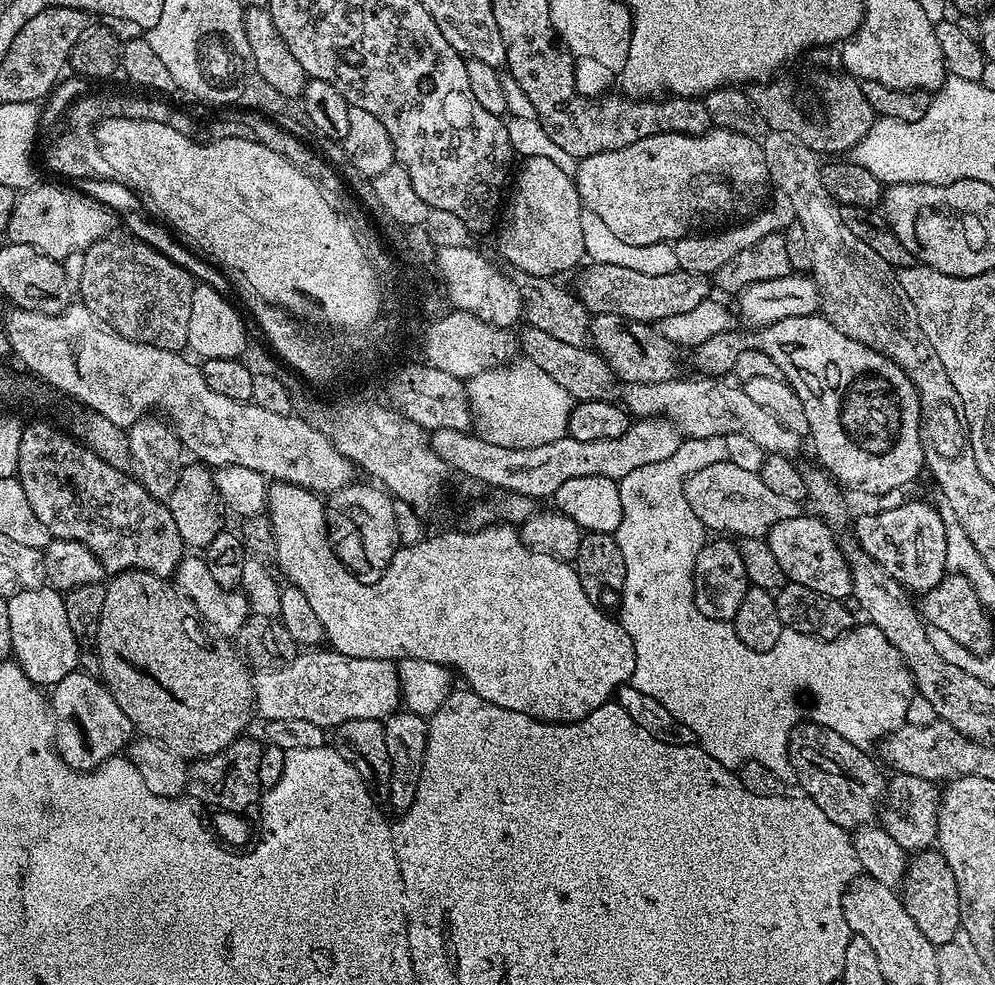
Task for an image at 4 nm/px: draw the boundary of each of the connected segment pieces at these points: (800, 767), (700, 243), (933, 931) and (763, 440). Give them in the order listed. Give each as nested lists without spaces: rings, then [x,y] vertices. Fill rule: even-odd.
[[[801,722],[788,739],[788,760],[792,764],[795,783],[804,787],[801,788],[803,795],[809,796],[822,809],[822,814],[830,818],[830,822],[849,830],[873,823],[884,799],[886,776],[880,773],[881,765],[875,759],[872,761],[868,755],[865,749],[854,746],[846,738],[842,738],[842,734],[834,734],[834,730],[821,724]]]
[[[776,192],[767,206],[743,222],[736,222],[723,230],[712,230],[707,234],[689,234],[675,241],[672,249],[678,258],[678,269],[681,272],[711,277],[722,266],[726,266],[726,262],[730,262],[730,258],[742,254],[742,250],[750,250],[750,246],[762,242],[762,238],[766,238],[766,234],[783,232],[794,223],[796,223],[796,215],[790,198],[786,194]],[[708,234],[709,236],[704,236]]]
[[[921,850],[909,859],[902,881],[902,899],[910,918],[914,918],[914,926],[926,934],[931,944],[945,944],[961,932],[960,903],[954,870],[950,870],[950,862],[946,862],[940,851]]]
[[[694,376],[692,380],[678,378],[660,383],[624,384],[621,398],[625,409],[636,418],[663,416],[671,420],[685,437],[710,438],[731,433],[746,434],[765,454],[795,457],[802,438],[794,430],[782,426],[770,410],[762,410],[744,393],[741,385],[718,380],[718,377]]]

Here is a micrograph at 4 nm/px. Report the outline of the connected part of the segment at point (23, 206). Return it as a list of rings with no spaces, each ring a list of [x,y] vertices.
[[[36,182],[17,195],[6,236],[13,244],[34,246],[34,250],[46,254],[50,259],[64,262],[70,254],[84,253],[88,247],[108,236],[114,228],[114,213],[80,191],[79,187],[63,188],[63,183],[56,183]]]

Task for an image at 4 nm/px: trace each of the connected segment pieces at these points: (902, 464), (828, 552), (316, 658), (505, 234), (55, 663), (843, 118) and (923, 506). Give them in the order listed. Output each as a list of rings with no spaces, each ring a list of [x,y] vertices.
[[[822,314],[782,318],[761,327],[759,332],[760,336],[750,334],[745,337],[746,347],[763,350],[774,361],[774,366],[778,366],[781,377],[796,391],[802,406],[806,406],[808,436],[816,447],[816,456],[821,460],[823,471],[837,484],[849,493],[884,496],[887,492],[906,487],[919,472],[925,471],[920,441],[920,399],[914,382],[910,382],[902,366],[850,338]]]
[[[801,514],[794,518],[782,518],[768,531],[767,542],[778,566],[782,566],[785,577],[798,586],[806,586],[810,590],[818,590],[818,594],[830,594],[830,598],[847,601],[852,596],[852,571],[848,569],[847,559],[841,545],[836,545],[837,533],[829,528],[819,516],[815,514]]]
[[[304,650],[296,655],[290,666],[282,670],[260,672],[254,680],[254,708],[264,722],[278,718],[303,718],[322,726],[326,730],[335,730],[338,725],[354,718],[374,718],[387,720],[401,707],[400,673],[397,665],[390,660],[378,658],[350,658],[335,650]]]
[[[544,155],[527,156],[523,159],[518,179],[518,190],[514,194],[514,210],[506,218],[499,219],[498,250],[515,271],[528,273],[534,277],[555,277],[555,272],[572,269],[585,257],[582,238],[581,214],[584,211],[580,203],[575,179],[561,164],[553,162]]]
[[[51,586],[26,590],[8,597],[12,656],[20,669],[38,686],[54,686],[77,671],[82,651],[66,619],[63,595]]]
[[[804,72],[796,77],[780,74],[767,82],[753,83],[747,94],[771,131],[794,134],[817,154],[846,154],[878,117],[862,94],[860,81],[837,72]]]
[[[908,500],[881,512],[868,512],[855,517],[855,543],[870,558],[874,558],[898,583],[912,594],[934,590],[944,581],[948,572],[946,562],[945,517],[932,504],[924,500]]]

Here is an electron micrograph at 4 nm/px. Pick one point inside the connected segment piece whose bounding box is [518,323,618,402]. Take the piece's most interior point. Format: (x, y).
(579, 370)

